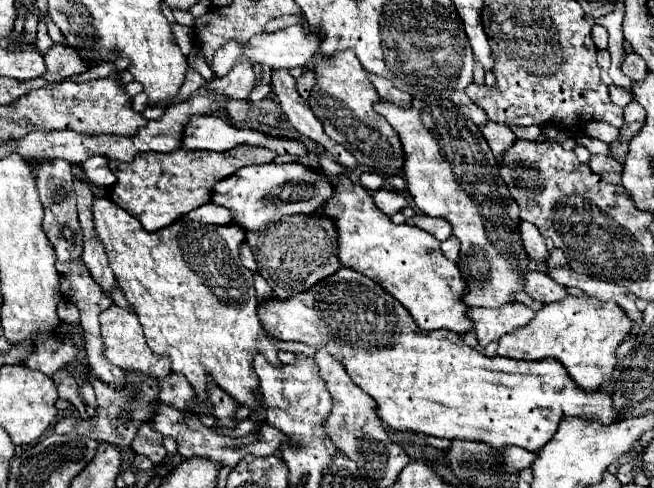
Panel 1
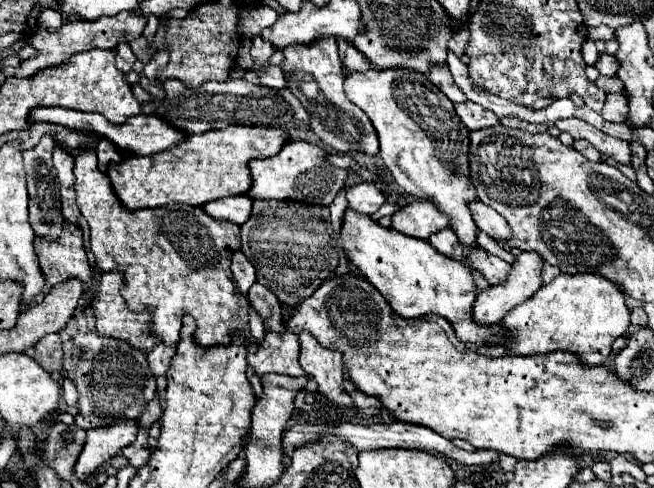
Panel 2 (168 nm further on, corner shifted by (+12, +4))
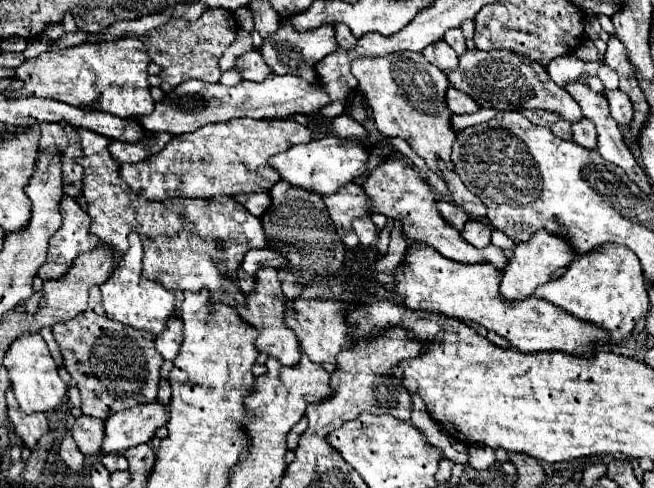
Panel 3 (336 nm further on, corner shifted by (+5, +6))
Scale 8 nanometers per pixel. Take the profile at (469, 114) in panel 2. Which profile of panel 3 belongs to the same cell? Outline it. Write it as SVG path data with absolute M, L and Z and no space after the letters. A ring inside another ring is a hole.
M451 86L447 88L447 106L451 108L453 114L469 114L469 112L481 110L475 100L471 100L467 94L463 94Z

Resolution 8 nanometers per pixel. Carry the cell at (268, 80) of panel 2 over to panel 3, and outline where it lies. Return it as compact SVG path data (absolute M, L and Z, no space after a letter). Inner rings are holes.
M257 50L245 52L237 58L235 68L241 72L243 80L253 80L253 82L261 82L271 74L271 68L263 62L261 54L257 54Z

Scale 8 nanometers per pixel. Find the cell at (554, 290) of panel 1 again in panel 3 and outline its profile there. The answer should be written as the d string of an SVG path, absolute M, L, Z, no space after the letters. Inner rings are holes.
M397 158L385 160L377 170L373 170L365 178L361 188L367 192L367 198L371 200L371 214L383 214L391 220L401 222L403 236L409 240L409 246L415 242L425 242L427 246L441 252L441 256L451 258L455 262L463 262L463 264L489 262L489 264L495 264L497 268L505 270L507 258L503 256L501 248L497 248L493 244L489 244L483 250L473 248L471 244L467 244L463 240L463 236L455 228L451 228L451 224L447 224L443 220L443 216L439 216L439 210L435 208L437 198L435 198L433 190L405 160L401 160L401 158L399 160Z

